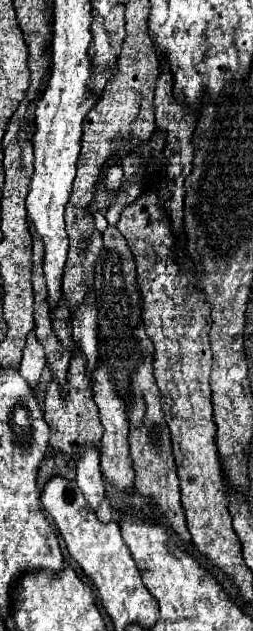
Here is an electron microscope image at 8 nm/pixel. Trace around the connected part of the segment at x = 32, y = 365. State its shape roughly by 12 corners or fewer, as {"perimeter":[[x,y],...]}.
{"perimeter":[[29,332],[19,372],[35,386],[45,368],[45,350]]}

